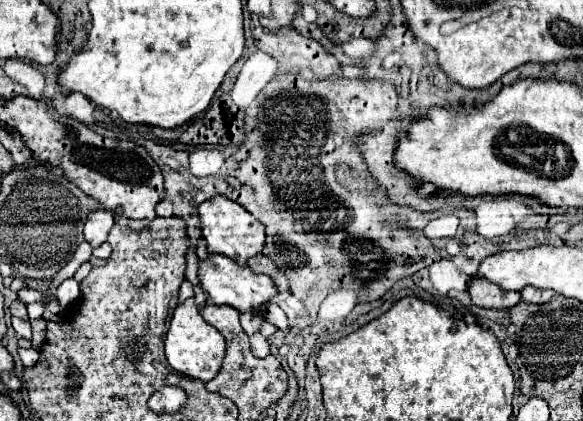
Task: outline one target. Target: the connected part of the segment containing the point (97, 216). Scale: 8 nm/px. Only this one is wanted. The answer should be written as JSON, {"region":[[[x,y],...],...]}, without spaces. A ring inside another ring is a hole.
{"region":[[[104,209],[92,211],[86,219],[86,225],[84,225],[84,239],[92,247],[98,247],[106,241],[108,231],[110,231],[112,225],[114,225],[114,221],[112,221],[112,215],[108,211],[104,211]]]}

